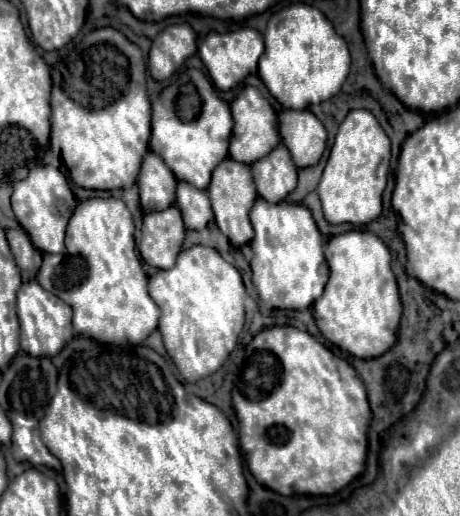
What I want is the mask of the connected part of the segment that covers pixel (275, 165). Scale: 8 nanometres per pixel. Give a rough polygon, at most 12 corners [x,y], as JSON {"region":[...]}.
{"region":[[286,146],[252,164],[258,194],[282,202],[298,168]]}

